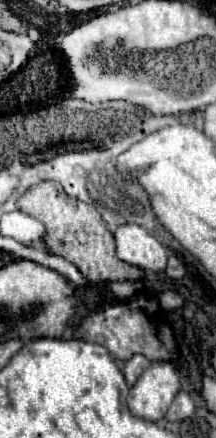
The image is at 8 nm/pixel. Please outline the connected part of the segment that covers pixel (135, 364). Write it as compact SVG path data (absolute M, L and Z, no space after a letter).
M134 355L132 359L128 359L128 361L126 361L124 377L126 377L128 387L132 387L132 385L138 381L138 377L142 375L142 371L144 371L148 365L150 365L150 361L148 361L144 355Z

